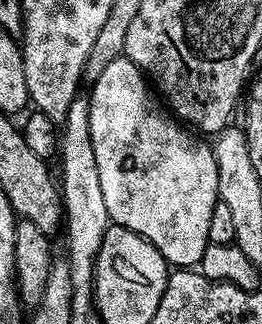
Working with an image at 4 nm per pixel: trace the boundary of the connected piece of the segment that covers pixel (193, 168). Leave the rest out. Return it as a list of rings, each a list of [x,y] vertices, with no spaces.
[[[126,57],[114,59],[105,65],[101,77],[90,84],[89,98],[89,134],[93,137],[101,193],[105,197],[105,209],[109,209],[112,224],[129,229],[149,241],[172,268],[194,268],[207,248],[209,217],[213,217],[213,205],[219,202],[217,161],[212,144],[196,137],[175,118],[157,98],[147,76]]]

